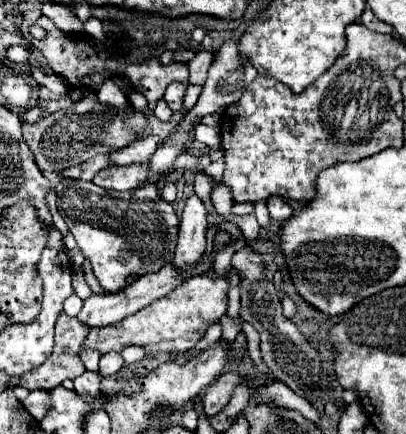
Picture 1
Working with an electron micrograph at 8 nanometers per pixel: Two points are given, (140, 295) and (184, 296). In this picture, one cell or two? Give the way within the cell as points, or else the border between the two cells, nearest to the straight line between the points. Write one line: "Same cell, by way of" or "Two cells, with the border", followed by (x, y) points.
Two cells, with the border (133, 314), (144, 308), (144, 306), (148, 306), (148, 304), (164, 296), (168, 296), (174, 288), (184, 283), (184, 280), (191, 278)

